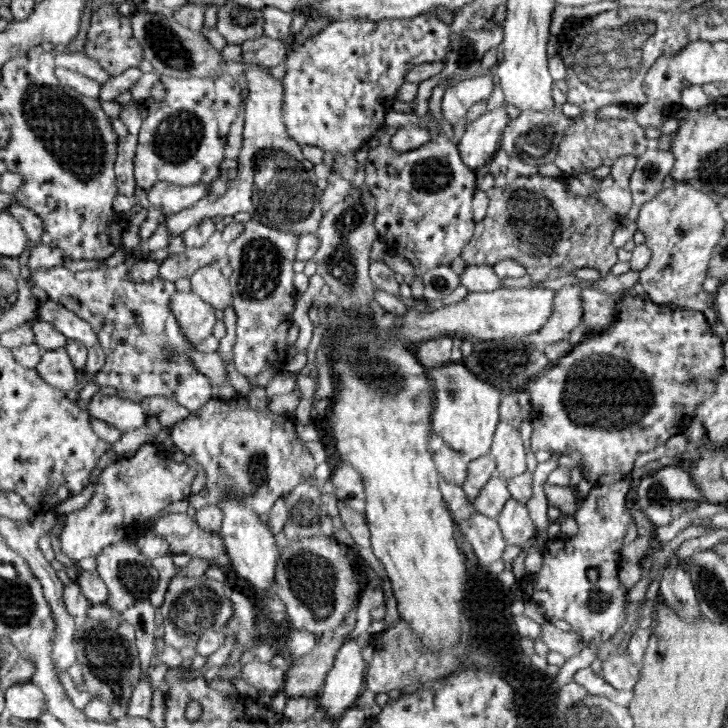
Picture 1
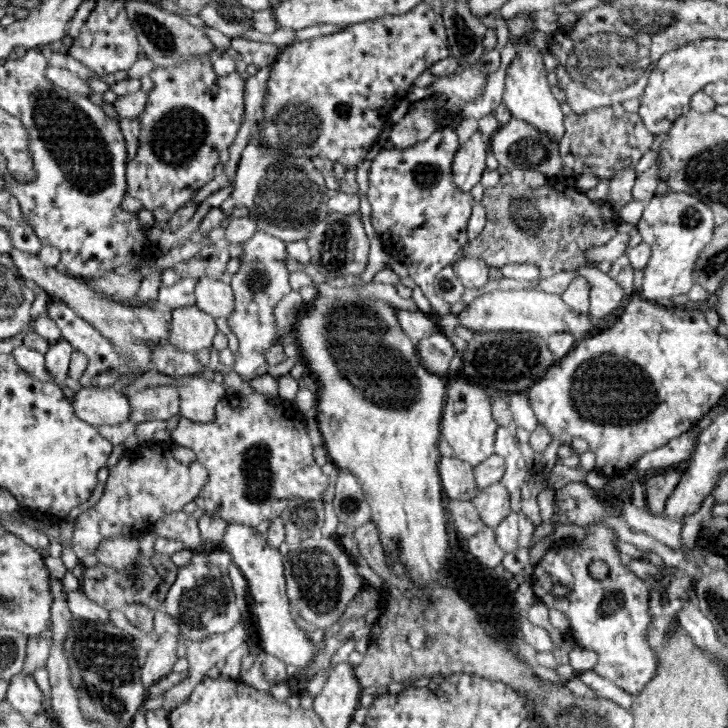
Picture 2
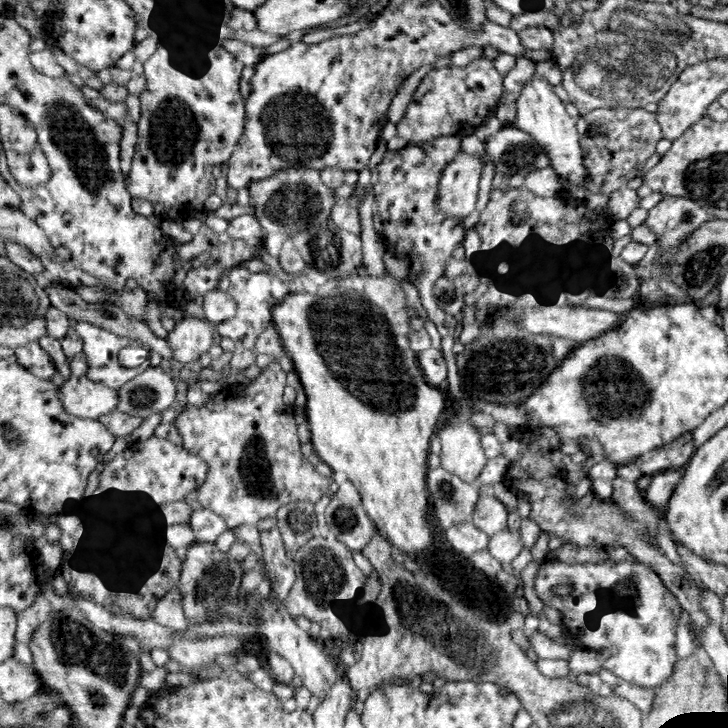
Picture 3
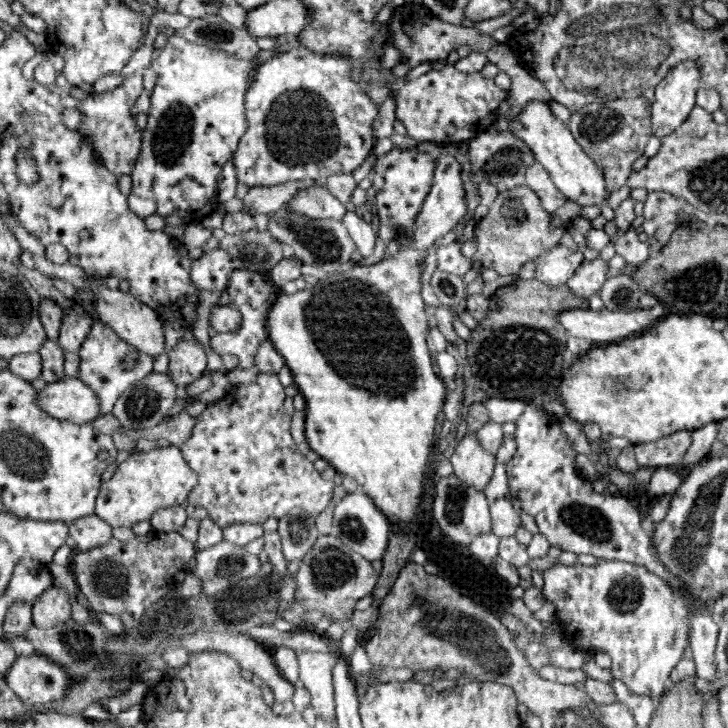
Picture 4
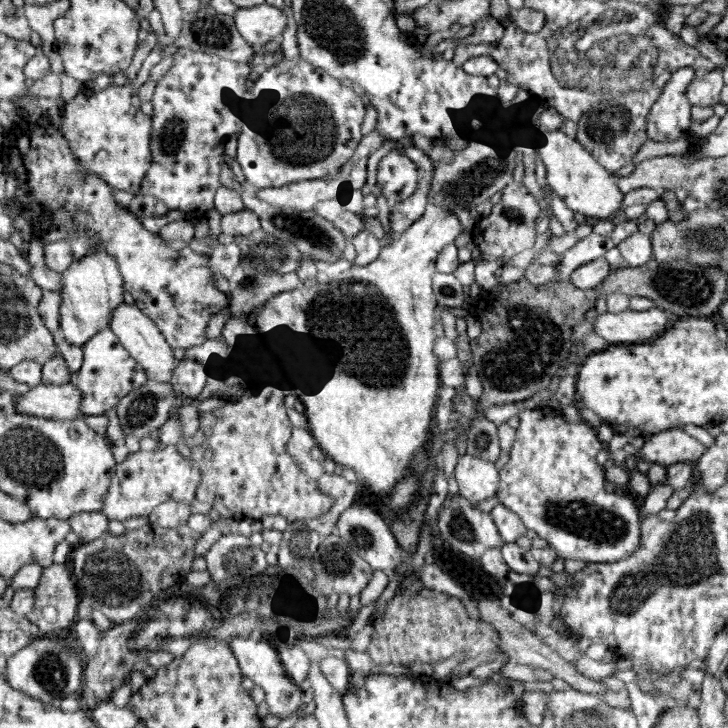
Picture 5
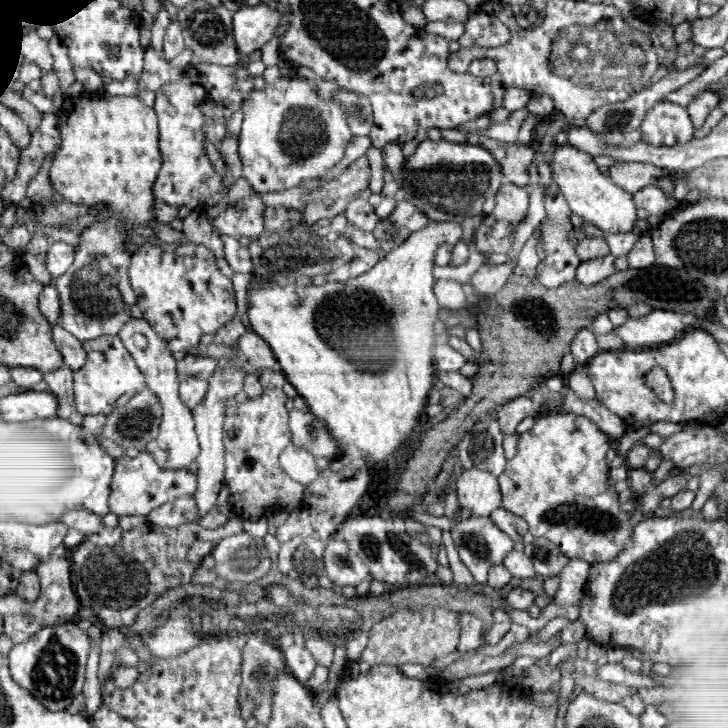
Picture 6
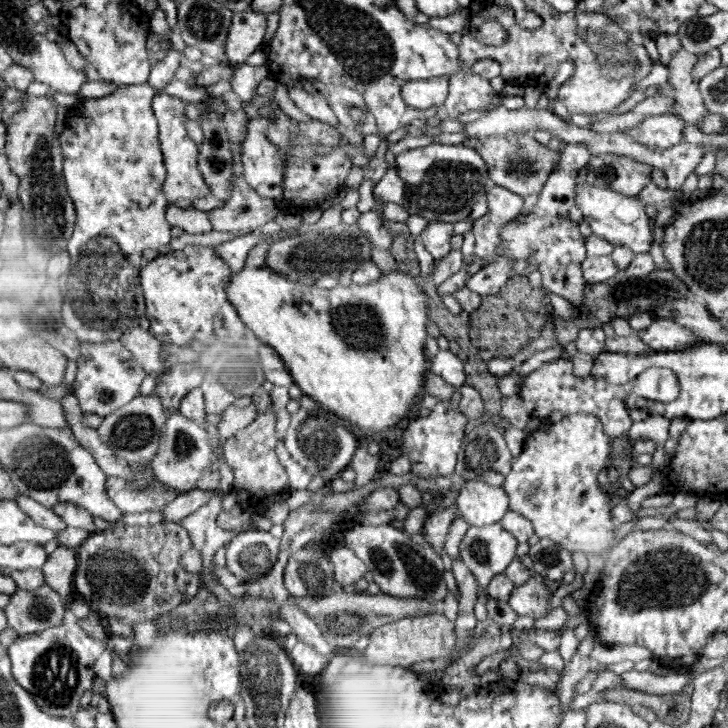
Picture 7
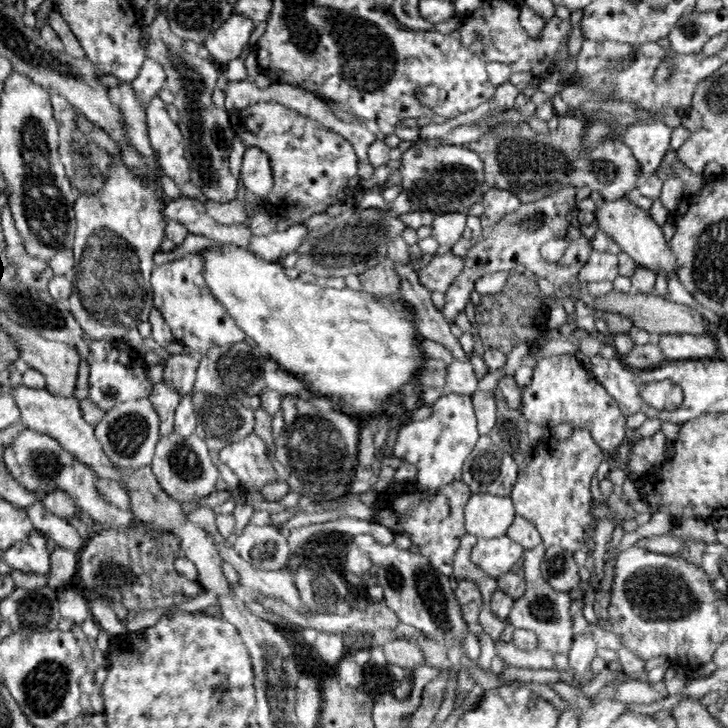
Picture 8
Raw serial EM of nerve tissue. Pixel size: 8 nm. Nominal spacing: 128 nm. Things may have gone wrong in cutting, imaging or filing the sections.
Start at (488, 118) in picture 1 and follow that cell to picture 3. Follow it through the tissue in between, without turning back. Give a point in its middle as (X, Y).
(460, 183)

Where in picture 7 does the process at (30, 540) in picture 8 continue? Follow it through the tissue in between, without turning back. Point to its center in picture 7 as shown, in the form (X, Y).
(26, 556)

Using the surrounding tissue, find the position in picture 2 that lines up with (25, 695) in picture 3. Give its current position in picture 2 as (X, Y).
(39, 700)

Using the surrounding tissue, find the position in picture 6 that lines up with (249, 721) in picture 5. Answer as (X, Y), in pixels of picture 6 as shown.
(249, 721)

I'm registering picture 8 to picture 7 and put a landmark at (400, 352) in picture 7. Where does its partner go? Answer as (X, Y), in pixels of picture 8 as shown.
(406, 349)

